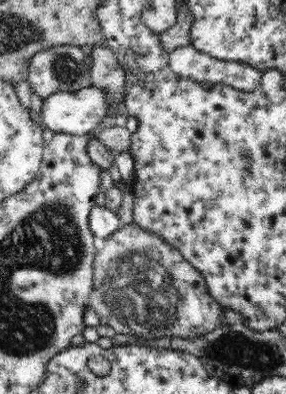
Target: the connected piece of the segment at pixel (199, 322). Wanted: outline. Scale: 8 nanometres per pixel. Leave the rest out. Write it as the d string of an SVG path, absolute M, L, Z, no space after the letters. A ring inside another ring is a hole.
M134 223L118 228L104 241L104 247L95 253L92 277L92 297L89 307L99 316L100 323L114 328L116 333L136 335L146 341L156 337L198 339L218 329L222 305L209 294L205 277L190 265L180 249L170 245L160 234L144 230Z

